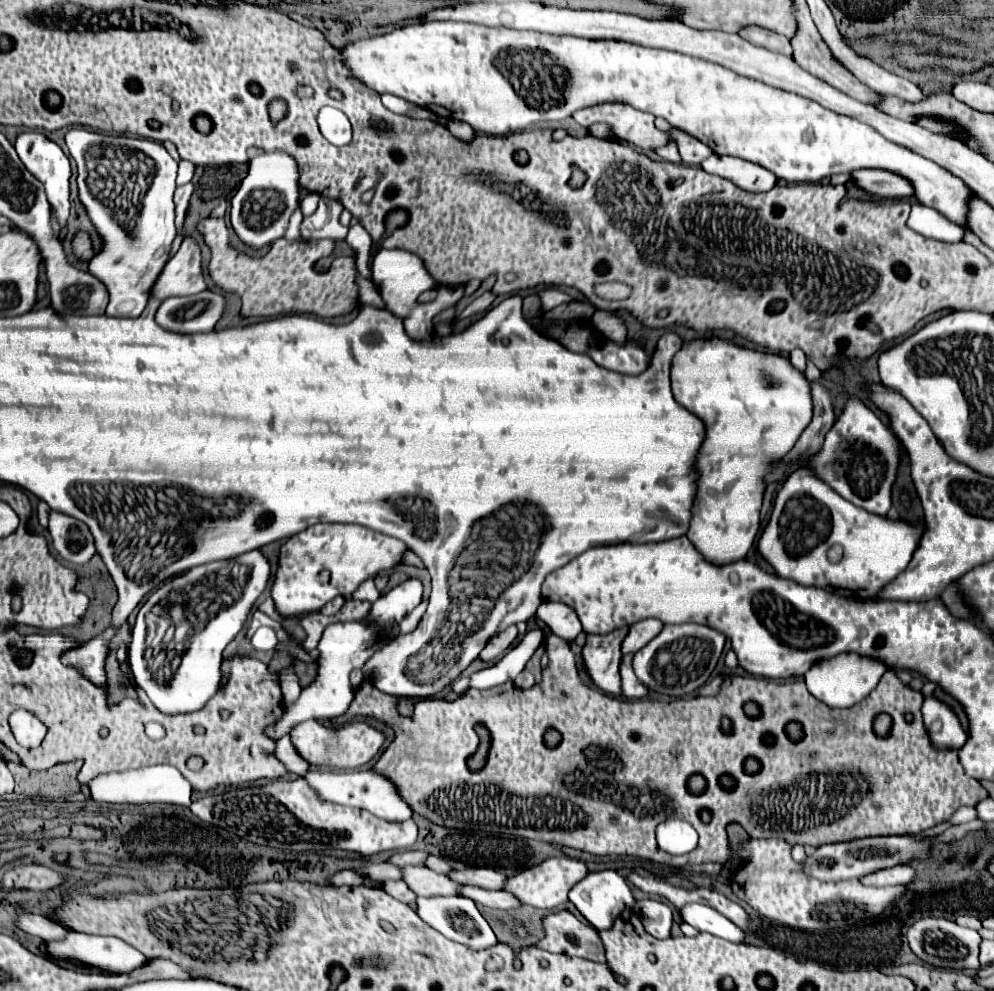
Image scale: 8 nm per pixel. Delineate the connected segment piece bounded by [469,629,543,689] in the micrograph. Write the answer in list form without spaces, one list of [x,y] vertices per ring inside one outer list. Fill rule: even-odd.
[[[531,629],[525,633],[525,637],[495,665],[481,669],[469,677],[469,687],[473,689],[489,689],[495,685],[505,683],[507,679],[515,679],[535,653],[535,649],[543,643],[543,631]]]

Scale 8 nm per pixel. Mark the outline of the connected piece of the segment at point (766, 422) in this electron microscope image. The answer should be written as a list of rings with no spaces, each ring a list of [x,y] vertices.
[[[695,339],[683,343],[671,363],[671,389],[675,401],[705,423],[705,439],[695,459],[697,497],[691,509],[687,537],[715,565],[739,561],[751,549],[759,531],[759,511],[765,493],[765,473],[773,461],[781,461],[795,445],[813,417],[809,381],[789,359],[779,355],[741,349],[731,341]]]

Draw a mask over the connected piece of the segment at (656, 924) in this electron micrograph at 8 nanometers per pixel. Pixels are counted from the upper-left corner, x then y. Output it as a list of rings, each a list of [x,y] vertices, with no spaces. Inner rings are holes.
[[[643,899],[633,905],[633,911],[639,913],[645,931],[655,939],[667,939],[671,931],[671,907],[655,899]]]

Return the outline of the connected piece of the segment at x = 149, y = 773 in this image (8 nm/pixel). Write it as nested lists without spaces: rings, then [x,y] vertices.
[[[153,765],[153,767],[141,767],[137,771],[123,771],[123,773],[110,772],[97,775],[89,781],[91,799],[101,803],[173,803],[173,805],[191,805],[191,785],[181,775],[177,767],[169,765]]]

